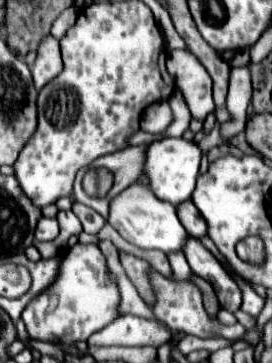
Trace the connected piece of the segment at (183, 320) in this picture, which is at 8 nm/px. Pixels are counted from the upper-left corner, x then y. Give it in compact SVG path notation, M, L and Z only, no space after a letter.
M152 266L148 268L148 280L150 280L152 292L154 292L154 302L150 304L150 308L152 308L154 316L160 322L166 322L172 330L184 330L184 332L200 336L200 338L228 338L228 340L236 340L236 338L240 338L244 334L244 326L242 324L236 322L232 326L226 326L218 318L212 318L204 310L202 296L200 296L200 292L194 286L192 288L184 288L184 298L182 298L182 284L178 284L178 286L172 284L168 278L164 278Z

